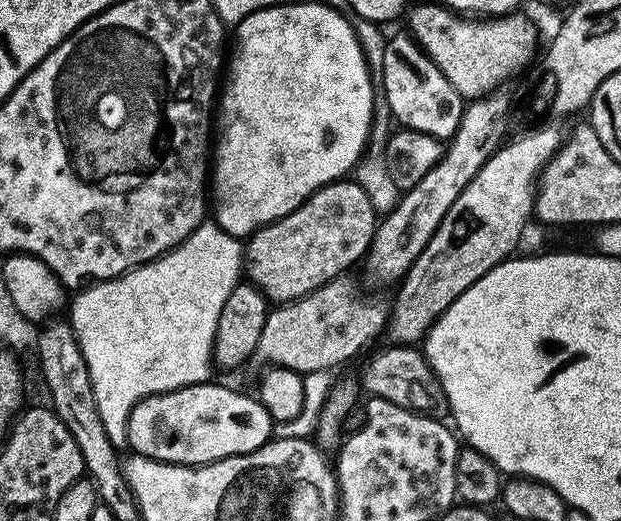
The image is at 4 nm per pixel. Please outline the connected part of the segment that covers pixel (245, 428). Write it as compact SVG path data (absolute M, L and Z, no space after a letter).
M206 384L201 389L185 386L179 390L170 390L167 394L153 394L137 402L126 425L125 441L130 442L129 449L146 458L155 458L157 462L174 462L178 466L200 466L221 458L231 458L233 454L247 454L271 441L272 419L257 397L250 395L249 398L248 395L237 394L226 386L214 385Z

